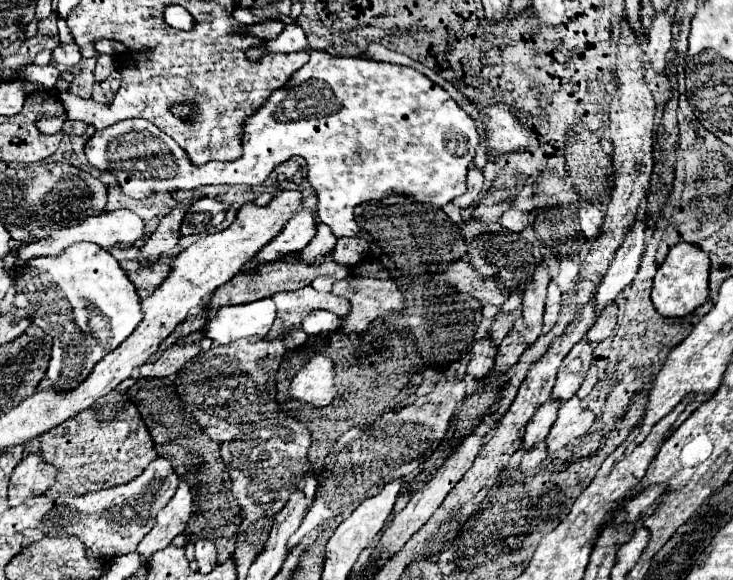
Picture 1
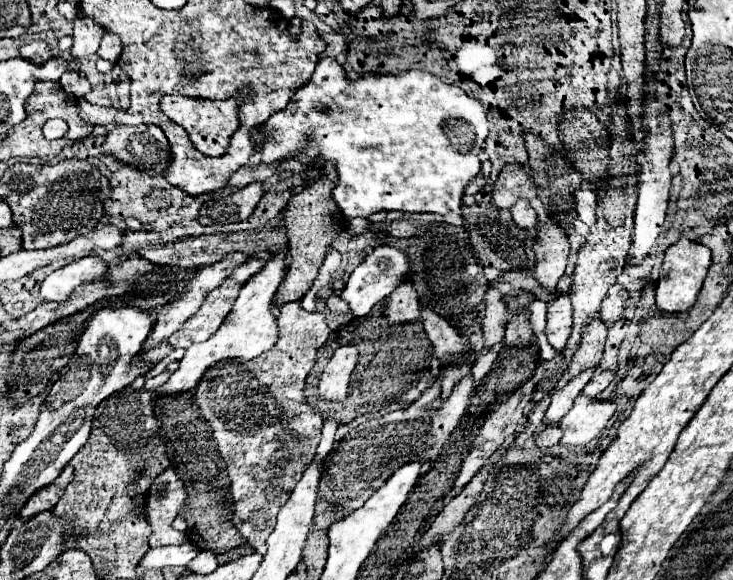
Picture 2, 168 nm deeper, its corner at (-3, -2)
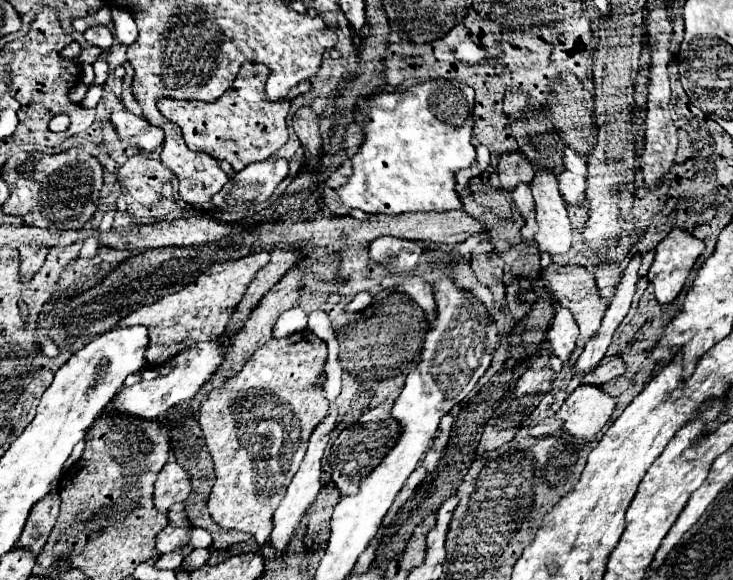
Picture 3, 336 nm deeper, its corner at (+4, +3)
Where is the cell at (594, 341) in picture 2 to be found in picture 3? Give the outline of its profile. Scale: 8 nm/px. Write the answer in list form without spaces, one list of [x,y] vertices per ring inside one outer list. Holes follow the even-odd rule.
[[[554,263],[548,269],[544,269],[542,279],[548,283],[550,291],[560,301],[560,305],[566,307],[568,311],[572,311],[572,315],[574,315],[574,319],[576,319],[576,323],[580,327],[580,335],[578,335],[576,345],[584,347],[590,341],[590,337],[598,331],[598,327],[602,323],[602,317],[604,317],[604,311],[606,311],[606,303],[598,295],[594,273],[590,273],[582,265],[556,265]]]

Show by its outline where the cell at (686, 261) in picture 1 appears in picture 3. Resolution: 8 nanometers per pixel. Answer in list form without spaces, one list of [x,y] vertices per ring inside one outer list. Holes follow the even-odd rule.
[[[672,229],[654,249],[654,263],[648,281],[656,289],[658,303],[670,303],[678,297],[688,273],[704,251],[704,243],[684,229]]]

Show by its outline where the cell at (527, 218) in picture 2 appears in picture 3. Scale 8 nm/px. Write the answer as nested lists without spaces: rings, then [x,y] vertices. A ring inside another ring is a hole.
[[[518,183],[516,189],[512,191],[512,197],[514,197],[516,207],[520,209],[522,215],[528,215],[534,211],[534,197],[532,197],[532,191],[526,183]]]

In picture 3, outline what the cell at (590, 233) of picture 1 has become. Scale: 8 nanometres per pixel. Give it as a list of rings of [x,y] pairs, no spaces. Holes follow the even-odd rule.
[[[564,161],[564,171],[558,175],[558,187],[566,203],[580,205],[584,201],[586,161]]]

